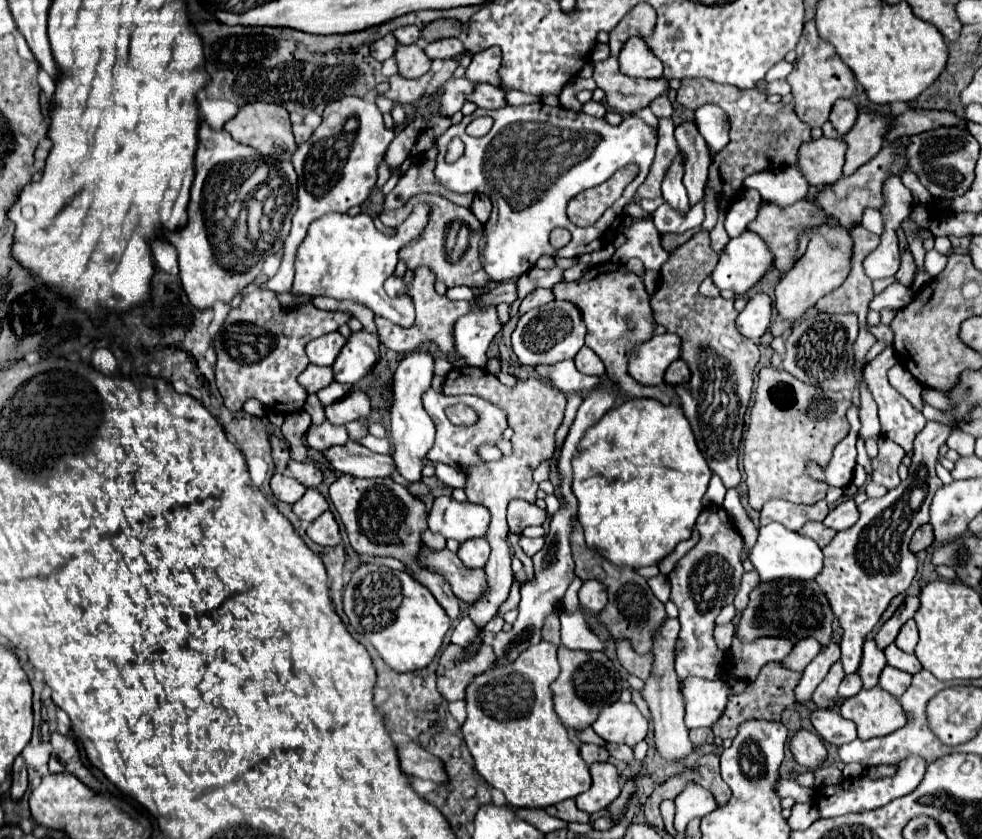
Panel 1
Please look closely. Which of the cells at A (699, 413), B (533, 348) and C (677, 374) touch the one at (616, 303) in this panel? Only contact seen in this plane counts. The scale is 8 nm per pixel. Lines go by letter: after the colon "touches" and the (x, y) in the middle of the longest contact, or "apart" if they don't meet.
A: touches (652, 311)
B: touches (580, 313)
C: touches (671, 384)

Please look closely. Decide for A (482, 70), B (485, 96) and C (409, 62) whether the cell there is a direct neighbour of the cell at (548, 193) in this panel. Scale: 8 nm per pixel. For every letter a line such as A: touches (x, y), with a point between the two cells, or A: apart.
A: apart
B: touches (492, 108)
C: apart

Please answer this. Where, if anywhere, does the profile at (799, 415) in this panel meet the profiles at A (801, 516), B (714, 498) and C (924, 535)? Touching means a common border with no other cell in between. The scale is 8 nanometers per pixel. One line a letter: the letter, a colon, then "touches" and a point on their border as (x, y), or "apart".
A: touches (790, 501)
B: apart
C: apart

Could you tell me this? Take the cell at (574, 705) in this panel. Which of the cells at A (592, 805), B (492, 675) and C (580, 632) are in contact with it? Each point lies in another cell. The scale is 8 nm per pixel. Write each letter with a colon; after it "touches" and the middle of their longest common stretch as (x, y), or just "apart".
A: apart
B: touches (552, 692)
C: touches (580, 648)

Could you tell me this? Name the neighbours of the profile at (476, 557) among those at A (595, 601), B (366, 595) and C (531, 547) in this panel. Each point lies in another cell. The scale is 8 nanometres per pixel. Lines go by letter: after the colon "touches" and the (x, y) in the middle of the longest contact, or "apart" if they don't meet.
A: apart
B: apart
C: apart

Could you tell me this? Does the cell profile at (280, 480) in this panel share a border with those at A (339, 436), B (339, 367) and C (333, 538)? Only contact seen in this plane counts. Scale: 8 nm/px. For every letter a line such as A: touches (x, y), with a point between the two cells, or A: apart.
A: apart
B: apart
C: apart

